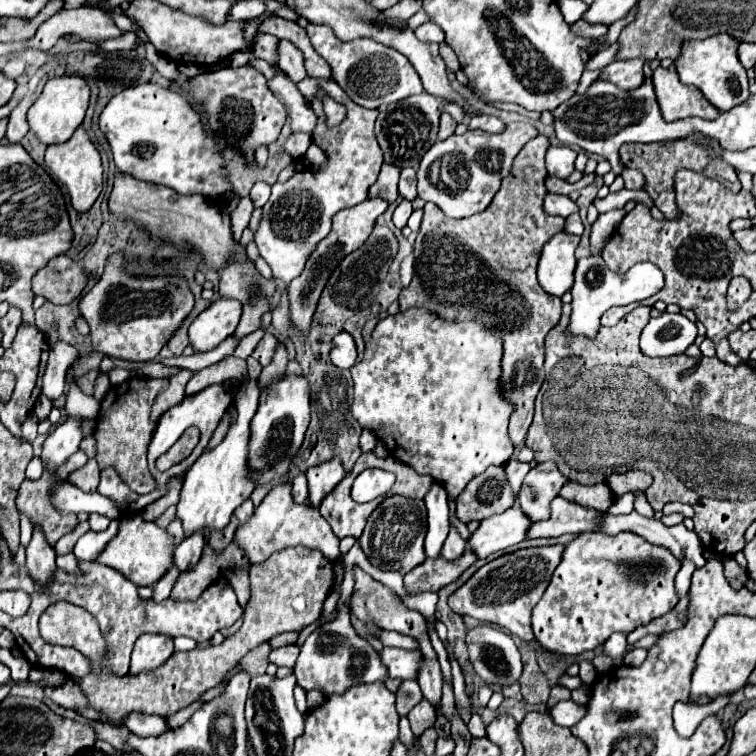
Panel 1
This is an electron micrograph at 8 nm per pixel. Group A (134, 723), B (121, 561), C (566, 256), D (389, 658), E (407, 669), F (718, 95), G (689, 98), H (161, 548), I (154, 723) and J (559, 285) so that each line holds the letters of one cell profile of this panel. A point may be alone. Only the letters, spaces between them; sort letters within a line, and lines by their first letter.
A I
B H
C J
D E
F
G

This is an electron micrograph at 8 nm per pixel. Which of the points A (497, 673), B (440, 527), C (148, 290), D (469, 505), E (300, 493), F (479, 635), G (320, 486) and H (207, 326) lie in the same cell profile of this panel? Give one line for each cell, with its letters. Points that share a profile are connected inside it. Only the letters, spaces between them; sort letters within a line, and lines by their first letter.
A F
B
C
D
E
G
H

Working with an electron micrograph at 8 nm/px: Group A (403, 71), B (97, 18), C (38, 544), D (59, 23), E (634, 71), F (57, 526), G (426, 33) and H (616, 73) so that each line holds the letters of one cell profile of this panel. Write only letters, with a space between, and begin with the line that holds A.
A
B D
C
E H
F
G

